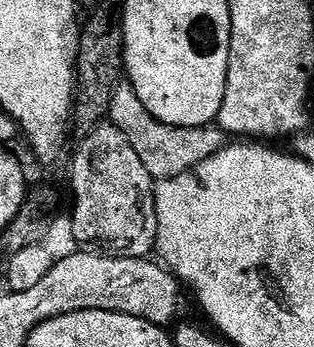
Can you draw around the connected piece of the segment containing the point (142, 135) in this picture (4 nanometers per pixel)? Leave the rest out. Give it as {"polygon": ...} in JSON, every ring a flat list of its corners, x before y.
{"polygon":[[129,83,116,85,111,100,111,112,109,114,110,124,115,125,129,139,133,151,137,151,141,163,145,163,145,171,153,179,166,179,176,177,182,173,189,173,195,169,200,162,212,157,225,148,225,134,218,127,173,127,153,119,149,111,145,111,145,105,133,91]]}

